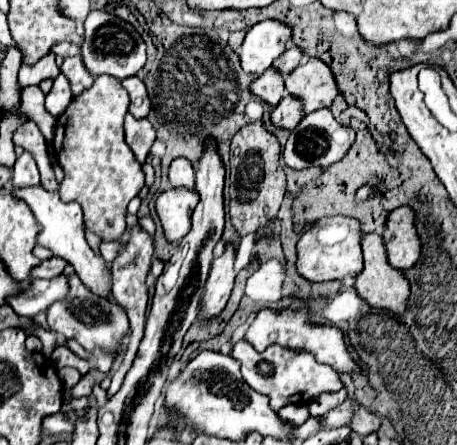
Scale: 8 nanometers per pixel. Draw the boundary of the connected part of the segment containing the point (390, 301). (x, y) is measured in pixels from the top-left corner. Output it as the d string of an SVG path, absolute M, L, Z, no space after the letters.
M364 234L364 244L362 244L362 254L364 254L364 270L356 276L356 290L358 294L378 310L388 310L392 314L402 314L408 306L410 300L410 280L404 276L404 270L398 270L390 266L384 240L378 234Z

